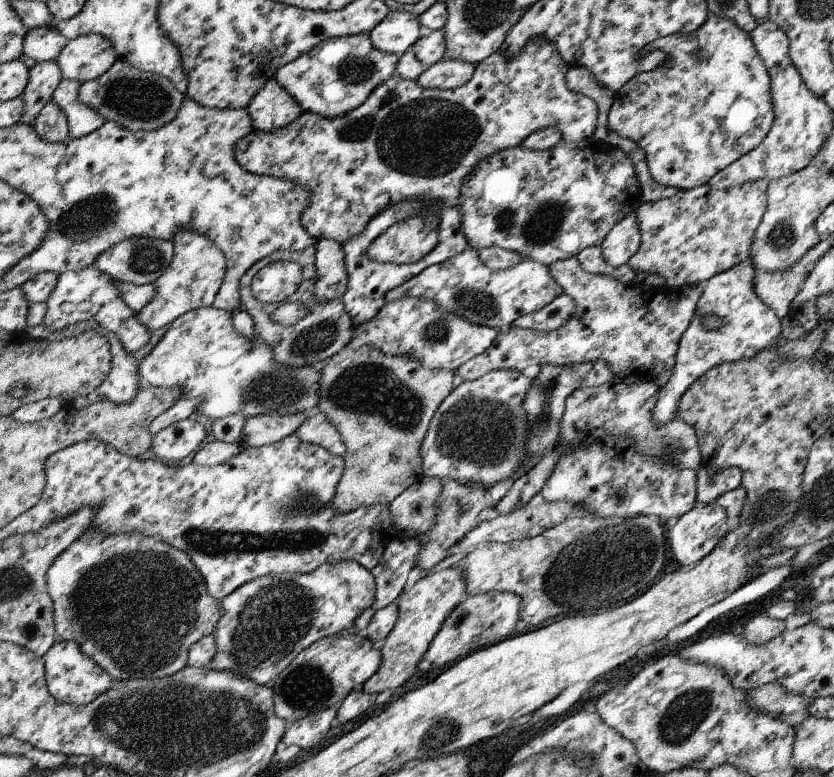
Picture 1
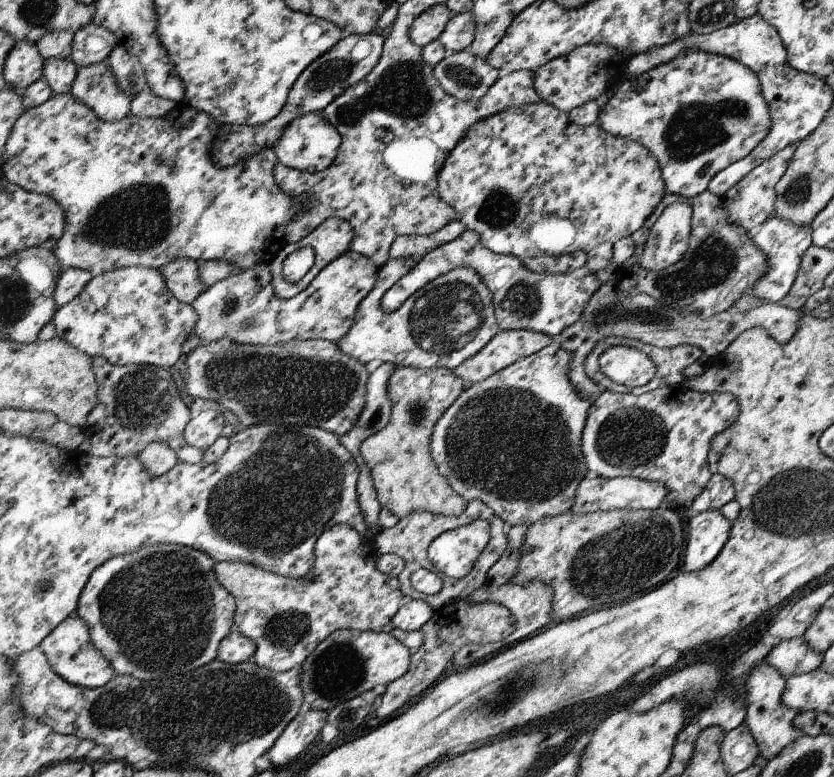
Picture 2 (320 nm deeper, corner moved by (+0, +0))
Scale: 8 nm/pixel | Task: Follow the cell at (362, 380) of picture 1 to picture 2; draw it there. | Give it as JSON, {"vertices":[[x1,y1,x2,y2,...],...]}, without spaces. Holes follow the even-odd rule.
{"vertices":[[396,366,388,380,388,398,392,404,390,422,377,434,366,438,360,454,368,468,382,509,402,519,416,510,458,517,467,503,445,479,431,458,431,436,440,416,464,392,464,382,454,370,418,369]]}

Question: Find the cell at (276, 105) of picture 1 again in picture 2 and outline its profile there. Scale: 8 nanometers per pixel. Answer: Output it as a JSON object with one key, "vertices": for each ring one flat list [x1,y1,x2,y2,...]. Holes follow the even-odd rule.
{"vertices":[[319,111,296,118,284,130,283,137,275,143,275,146,272,146,272,150,278,156,279,163,284,167,291,168,296,173,312,174,328,169,338,157,342,145,342,136,328,122,323,112]]}

